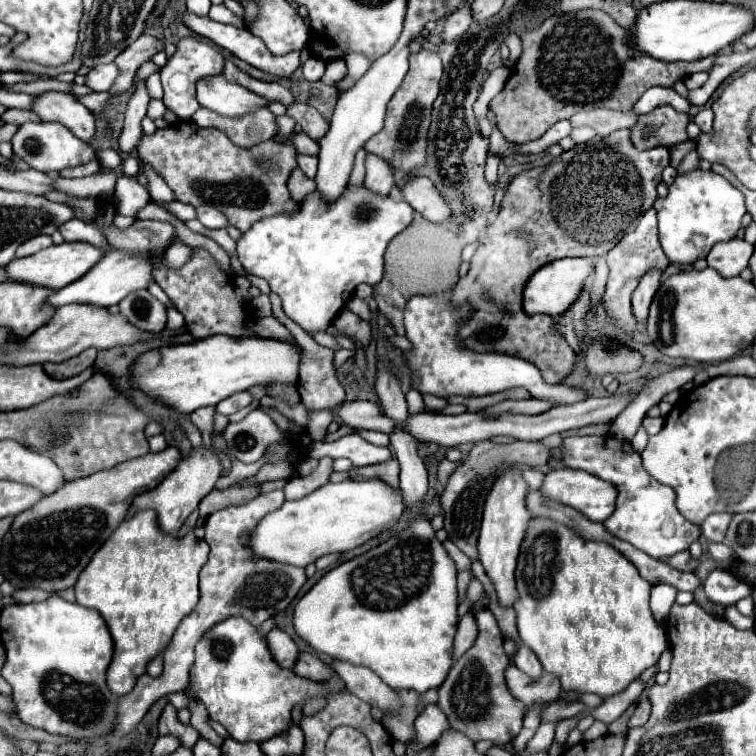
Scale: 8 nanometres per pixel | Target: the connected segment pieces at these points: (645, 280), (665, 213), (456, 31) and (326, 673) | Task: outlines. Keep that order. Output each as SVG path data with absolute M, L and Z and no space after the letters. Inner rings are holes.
M648 272L646 276L642 276L642 280L640 280L640 284L632 296L632 310L640 322L648 320L648 308L652 304L656 290L660 288L660 278L662 278L662 274Z
M712 170L678 174L668 196L658 198L654 208L658 212L660 244L668 260L676 264L694 264L698 258L706 258L714 244L736 238L742 216L746 214L744 194Z
M464 4L462 8L458 8L456 12L452 12L446 22L444 22L444 30L442 30L442 42L454 42L458 38L462 38L470 24L472 24L472 12L468 8L468 4Z
M300 652L292 670L298 676L314 680L314 682L328 682L334 676L332 668L328 664L324 664L316 654L310 654L310 652Z

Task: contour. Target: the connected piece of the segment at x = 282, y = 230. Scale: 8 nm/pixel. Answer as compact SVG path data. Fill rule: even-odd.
M346 186L334 204L322 200L320 192L316 190L298 204L298 210L294 214L278 214L254 222L250 230L238 238L236 252L244 270L252 276L264 278L270 284L272 292L282 298L282 308L288 318L300 324L306 332L318 332L326 330L336 320L358 284L378 284L382 280L384 250L396 234L412 224L412 220L414 208L408 202L374 194L364 186Z

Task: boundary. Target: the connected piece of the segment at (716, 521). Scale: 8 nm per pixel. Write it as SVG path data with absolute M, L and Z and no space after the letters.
M710 514L700 526L702 534L706 536L708 542L724 542L730 520L732 520L730 514Z

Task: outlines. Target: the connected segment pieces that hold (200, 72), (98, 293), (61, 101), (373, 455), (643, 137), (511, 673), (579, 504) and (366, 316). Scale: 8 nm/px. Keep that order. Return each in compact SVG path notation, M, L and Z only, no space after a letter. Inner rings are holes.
M186 36L178 42L178 48L174 52L174 56L166 62L166 66L160 70L160 78L162 78L162 86L164 86L164 104L166 108L174 110L178 114L178 118L188 120L192 118L192 114L200 108L196 96L194 96L194 84L202 78L202 76L214 76L214 74L222 74L224 68L224 56L222 52L218 52L214 46L200 42L192 36Z
M110 250L88 274L84 274L80 280L60 288L58 292L54 292L48 300L48 304L54 306L64 306L64 304L98 304L104 308L110 308L114 304L118 304L122 298L126 298L130 292L136 290L146 290L152 282L154 282L154 264L148 256L144 254L132 254L126 250Z
M42 92L32 102L32 112L36 112L44 122L60 122L80 140L90 140L96 132L94 116L86 110L70 92Z
M358 432L342 436L336 442L312 442L310 444L310 456L320 460L324 456L328 458L348 458L354 466L368 466L386 462L392 458L390 448L374 446L366 442Z
M660 106L656 112L640 116L638 124L632 128L634 146L642 148L642 150L648 150L648 148L654 148L654 146L666 146L666 148L670 148L670 146L676 146L680 142L686 142L688 140L688 134L686 134L688 122L690 122L689 114L680 114L672 106ZM646 128L652 128L652 132L646 134Z
M512 662L508 664L506 672L506 686L510 694L524 704L524 714L530 710L534 704L552 704L554 700L560 698L562 688L554 676L542 676L540 680L530 680L526 674L522 674Z
M570 468L550 470L540 486L540 492L548 500L560 502L564 506L570 506L570 508L582 512L592 522L604 522L614 512L616 494L618 494L618 490L614 486L610 486L608 482L604 482L602 478L588 474L588 472L582 472L582 470L570 470Z
M352 298L348 304L346 304L346 308L350 310L350 312L354 312L356 316L360 316L362 320L370 320L370 308L368 308L368 304L362 300L362 298Z

